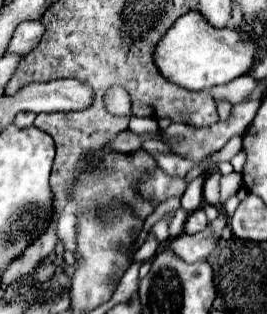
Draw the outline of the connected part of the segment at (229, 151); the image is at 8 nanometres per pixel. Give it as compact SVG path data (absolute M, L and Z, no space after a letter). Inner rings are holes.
M233 136L228 143L220 150L219 153L214 153L211 156L210 166L216 165L223 161L230 161L242 149L242 136Z

